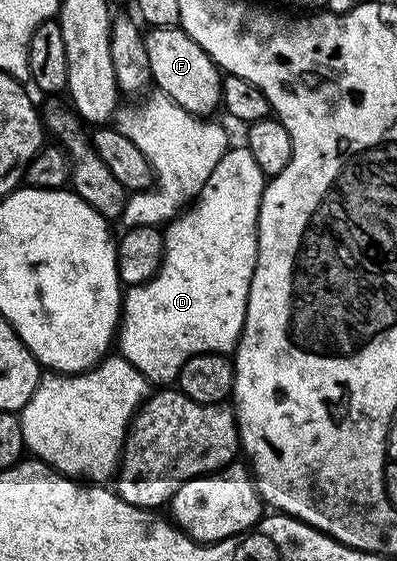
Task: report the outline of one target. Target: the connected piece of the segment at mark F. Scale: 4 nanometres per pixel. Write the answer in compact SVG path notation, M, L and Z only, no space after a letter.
M180 26L172 28L150 28L145 33L146 49L148 50L148 66L153 83L158 84L157 91L161 95L172 98L186 112L192 113L199 118L209 117L210 112L219 111L222 103L222 77L218 65L212 62L210 57L198 43Z

